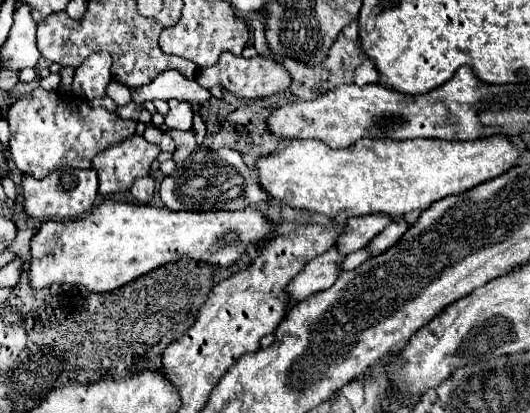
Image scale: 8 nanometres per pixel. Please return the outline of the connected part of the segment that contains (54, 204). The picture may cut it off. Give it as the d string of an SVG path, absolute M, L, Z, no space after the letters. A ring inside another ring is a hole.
M60 167L52 175L44 179L36 179L24 175L24 209L34 219L70 219L86 213L98 193L98 175L90 169L76 169L76 167Z

